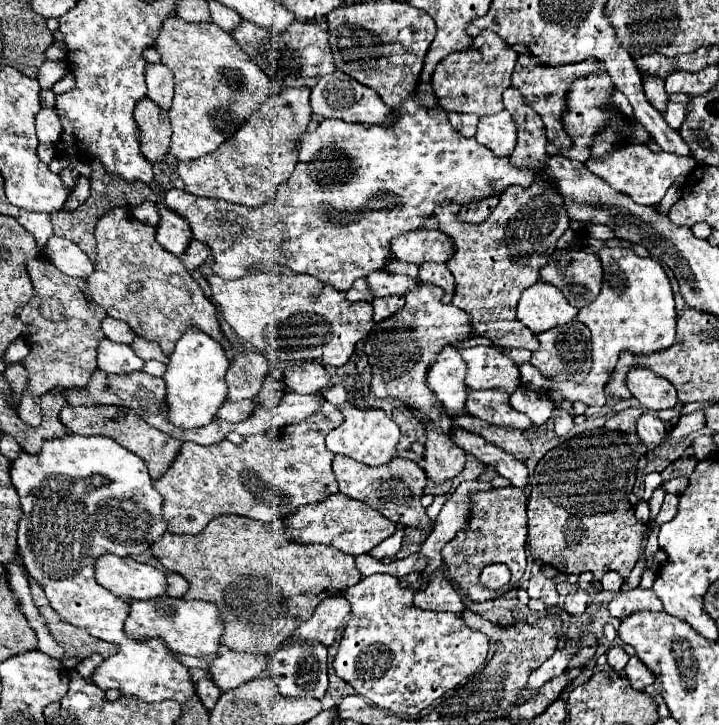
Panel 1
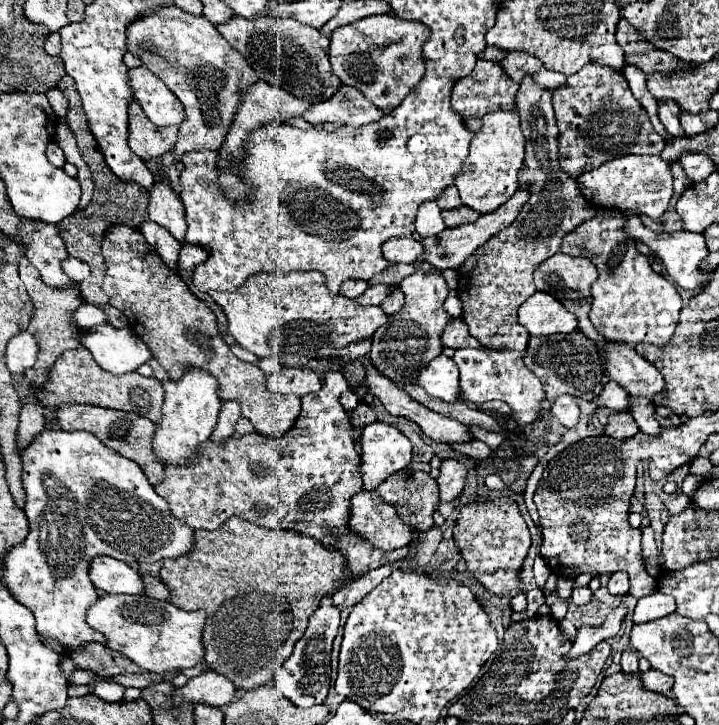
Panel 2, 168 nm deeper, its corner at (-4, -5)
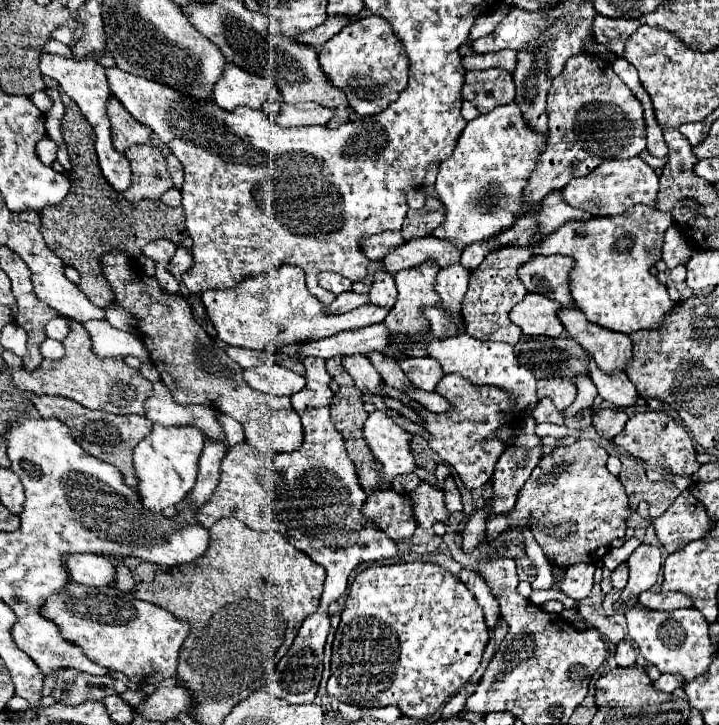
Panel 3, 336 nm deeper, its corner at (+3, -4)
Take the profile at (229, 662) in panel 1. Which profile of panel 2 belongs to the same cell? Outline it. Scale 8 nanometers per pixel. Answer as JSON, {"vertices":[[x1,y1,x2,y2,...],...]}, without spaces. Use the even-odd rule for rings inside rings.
{"vertices":[[206,670,204,674,192,678,186,686,176,690,174,704,204,702,204,704,210,704,210,706,224,708,230,702,234,702,236,698,238,698,238,688,228,676]]}

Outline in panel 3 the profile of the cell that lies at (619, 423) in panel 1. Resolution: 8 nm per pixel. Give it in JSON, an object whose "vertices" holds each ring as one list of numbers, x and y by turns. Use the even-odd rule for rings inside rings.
{"vertices":[[601,407,593,413,593,427,601,439,613,439,623,431,627,419,629,415,623,409]]}

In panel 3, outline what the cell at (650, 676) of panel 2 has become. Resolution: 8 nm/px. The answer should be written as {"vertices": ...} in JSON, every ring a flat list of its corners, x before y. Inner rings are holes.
{"vertices":[[661,675,659,681,655,681,655,689,665,691,665,693,673,693,677,687,681,687,685,683,683,677,677,675]]}

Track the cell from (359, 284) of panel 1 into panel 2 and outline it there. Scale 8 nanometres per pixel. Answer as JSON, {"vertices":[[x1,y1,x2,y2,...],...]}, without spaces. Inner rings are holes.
{"vertices":[[348,280,348,282,342,284,340,294,346,296,346,298,356,300,358,296,362,296,366,292,366,288,368,288,368,282,364,282,364,280]]}

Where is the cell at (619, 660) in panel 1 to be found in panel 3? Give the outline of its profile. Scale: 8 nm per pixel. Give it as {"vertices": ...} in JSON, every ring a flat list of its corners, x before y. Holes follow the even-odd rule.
{"vertices":[[619,641,615,645,615,661,619,667,633,667,635,665,635,649,629,641]]}

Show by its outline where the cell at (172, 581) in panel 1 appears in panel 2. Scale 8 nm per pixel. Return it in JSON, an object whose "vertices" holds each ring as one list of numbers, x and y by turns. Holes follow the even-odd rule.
{"vertices":[[146,574,146,576,144,576,144,584,146,584,146,594,148,594,148,596,158,598,158,600,170,600,170,590,164,586,162,580]]}

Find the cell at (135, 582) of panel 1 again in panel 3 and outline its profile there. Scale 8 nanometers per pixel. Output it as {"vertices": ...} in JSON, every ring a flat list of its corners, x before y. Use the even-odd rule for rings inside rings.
{"vertices":[[73,553,63,557,69,581,91,585,91,587,105,587,115,583,115,567,103,555,91,553]]}

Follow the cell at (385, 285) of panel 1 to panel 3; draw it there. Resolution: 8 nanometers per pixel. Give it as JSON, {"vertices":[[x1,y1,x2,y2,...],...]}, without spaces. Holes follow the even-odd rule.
{"vertices":[[347,291,347,293,337,295,337,299,335,299,331,305,325,307,325,313,335,313,335,315,339,315,339,313,347,313,347,311,351,311,351,309,355,309,355,307,361,307,361,305,365,305,365,303,369,303,369,295,359,295,359,293]]}

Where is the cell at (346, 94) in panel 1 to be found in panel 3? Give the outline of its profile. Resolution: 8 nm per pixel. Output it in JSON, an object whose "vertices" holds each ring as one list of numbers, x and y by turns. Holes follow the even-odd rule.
{"vertices":[[297,103,297,105,281,105,279,115,273,119,279,127,309,127,309,125,325,125,333,117,333,109,313,105,313,103]]}

